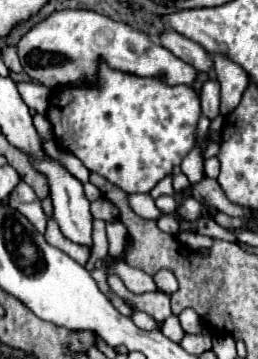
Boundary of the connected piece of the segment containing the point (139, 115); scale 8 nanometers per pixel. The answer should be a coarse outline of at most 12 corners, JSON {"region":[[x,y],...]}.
{"region":[[100,62],[60,88],[60,146],[124,192],[194,148],[194,88]]}

